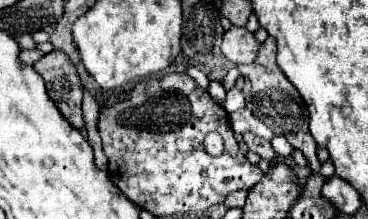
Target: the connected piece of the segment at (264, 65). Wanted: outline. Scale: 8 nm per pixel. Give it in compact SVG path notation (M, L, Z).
M267 38L261 44L259 56L255 58L255 62L251 62L249 66L245 66L247 72L239 74L247 80L251 80L253 84L253 114L265 122L277 136L285 136L289 140L289 144L293 148L299 148L305 158L307 158L307 166L313 174L317 174L321 170L321 162L317 158L317 144L309 132L309 110L301 98L301 94L297 92L297 88L287 80L287 76L279 70L277 62L275 62L275 38Z

